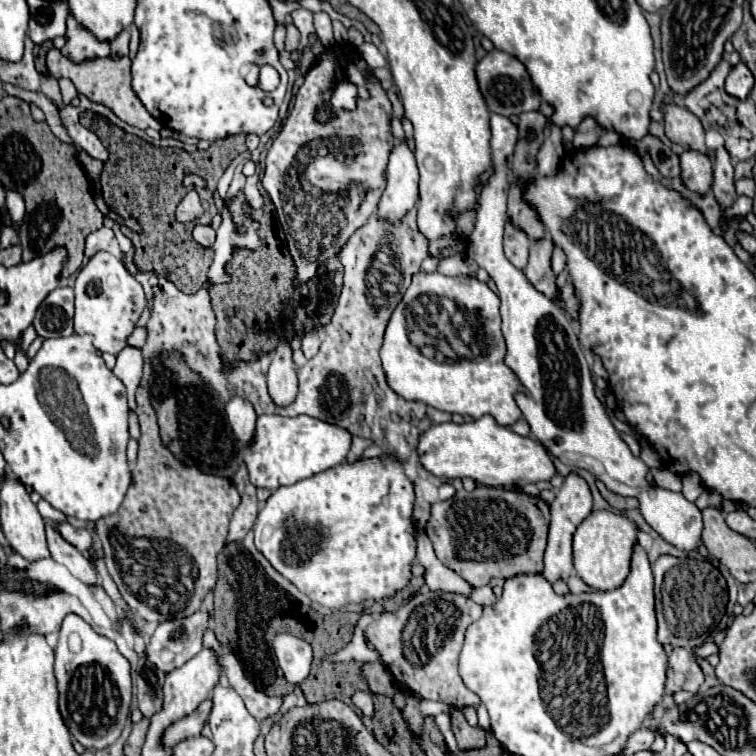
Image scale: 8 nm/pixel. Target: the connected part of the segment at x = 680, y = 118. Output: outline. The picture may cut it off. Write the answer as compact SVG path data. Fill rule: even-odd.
M664 104L664 126L670 142L680 144L682 148L692 148L698 152L708 152L704 144L704 128L700 120L688 112L688 108L680 108L676 104Z

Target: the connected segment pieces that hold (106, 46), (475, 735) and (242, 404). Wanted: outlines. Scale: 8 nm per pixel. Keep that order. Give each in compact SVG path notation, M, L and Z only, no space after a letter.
M72 16L68 18L66 38L68 38L68 42L60 52L74 62L82 62L86 58L100 58L100 56L110 54L110 42L96 40L96 36L92 36L92 32L88 32L88 30L80 28Z
M452 710L450 714L452 718L452 732L458 740L458 746L462 750L468 750L468 748L482 748L486 744L486 738L484 738L484 730L480 728L474 728L466 722L466 718L462 716L460 710Z
M232 396L226 402L226 416L228 422L240 442L250 442L254 438L254 426L256 426L256 412L248 400L240 396Z

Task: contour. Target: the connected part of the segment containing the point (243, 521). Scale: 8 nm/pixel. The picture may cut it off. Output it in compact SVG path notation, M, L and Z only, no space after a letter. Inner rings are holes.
M244 466L234 474L234 484L242 496L242 502L238 510L234 512L228 528L228 542L240 542L244 536L252 530L256 516L258 516L258 500L256 500L256 488L248 480L248 472Z

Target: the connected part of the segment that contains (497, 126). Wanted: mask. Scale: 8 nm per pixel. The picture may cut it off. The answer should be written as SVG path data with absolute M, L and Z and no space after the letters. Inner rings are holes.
M490 116L492 128L492 160L496 172L482 190L478 220L474 232L468 238L466 254L476 260L494 280L500 292L500 314L502 334L506 340L506 366L518 376L526 392L518 392L516 404L522 416L530 424L532 436L542 442L550 454L564 464L588 470L594 478L602 480L604 486L620 496L632 496L640 502L640 512L646 522L678 550L694 550L700 542L702 516L694 502L688 502L682 494L654 488L648 480L648 466L636 458L628 444L620 438L614 428L606 406L598 400L592 382L590 364L580 348L578 336L566 318L566 314L544 294L540 294L524 276L522 270L514 268L504 256L504 220L506 220L506 198L508 198L508 156L516 148L518 128L506 116Z

